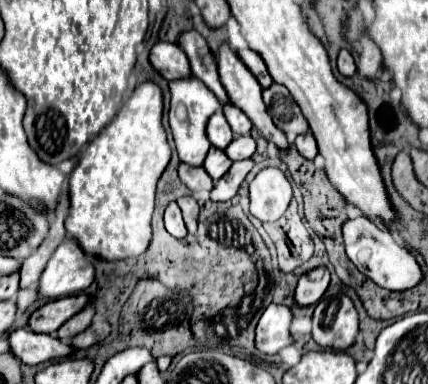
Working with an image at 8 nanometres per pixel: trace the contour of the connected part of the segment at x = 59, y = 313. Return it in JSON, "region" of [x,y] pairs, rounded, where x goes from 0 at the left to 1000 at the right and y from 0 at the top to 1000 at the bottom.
{"region":[[[199,766],[119,781],[68,823],[68,854],[86,870],[124,870],[138,859],[143,844],[152,844],[171,818],[180,818],[180,807],[194,807],[203,786],[208,776]]]}

